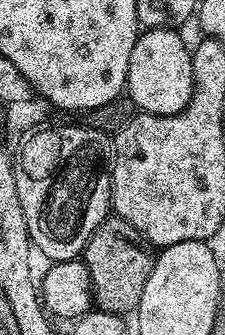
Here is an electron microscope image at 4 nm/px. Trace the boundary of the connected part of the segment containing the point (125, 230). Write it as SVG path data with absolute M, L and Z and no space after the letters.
M114 215L105 218L97 231L93 231L81 254L89 271L94 308L101 313L134 314L141 303L141 291L145 291L156 256L156 250L132 225L125 223L125 219Z

